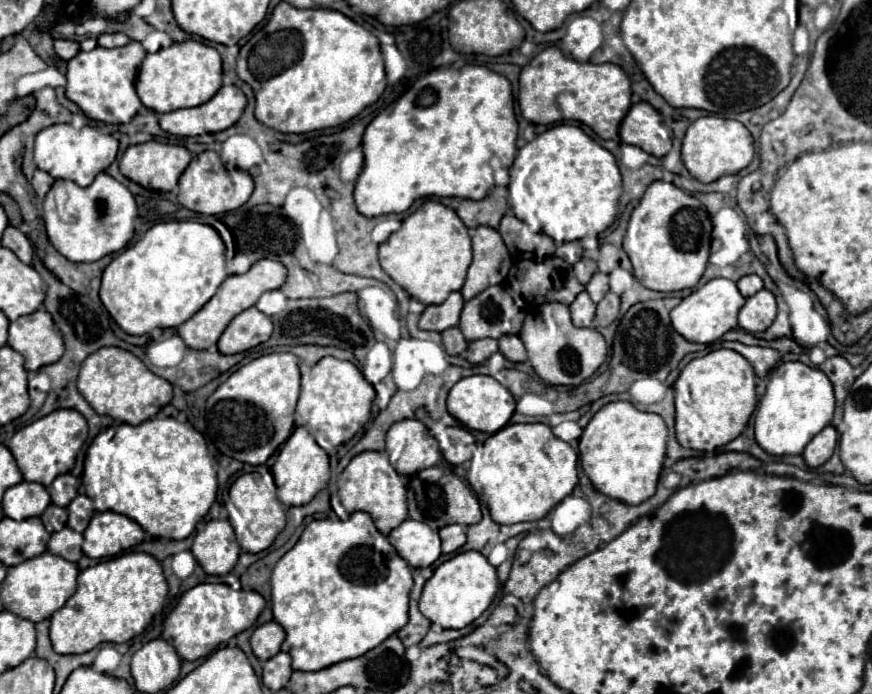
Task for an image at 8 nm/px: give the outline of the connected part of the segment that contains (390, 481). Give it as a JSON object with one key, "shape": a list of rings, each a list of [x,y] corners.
{"shape":[[[387,450],[365,451],[357,454],[339,476],[338,491],[330,497],[331,507],[341,520],[347,520],[357,510],[371,514],[377,530],[387,536],[408,518],[407,490],[411,478],[395,472]]]}

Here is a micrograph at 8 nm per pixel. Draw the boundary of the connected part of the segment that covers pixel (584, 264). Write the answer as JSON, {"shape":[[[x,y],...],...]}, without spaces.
{"shape":[[[581,258],[575,266],[573,266],[573,274],[581,284],[587,284],[591,280],[591,276],[597,272],[597,264],[589,258]]]}

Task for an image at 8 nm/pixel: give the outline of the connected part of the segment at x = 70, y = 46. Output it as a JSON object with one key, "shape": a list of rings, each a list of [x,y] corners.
{"shape":[[[55,40],[55,54],[61,60],[71,60],[79,52],[79,44],[73,40]]]}

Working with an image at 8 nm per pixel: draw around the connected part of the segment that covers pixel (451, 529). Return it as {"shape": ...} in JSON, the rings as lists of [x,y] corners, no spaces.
{"shape":[[[445,526],[443,530],[439,530],[441,542],[443,542],[443,554],[451,554],[457,552],[463,544],[465,544],[465,528],[463,526]]]}

